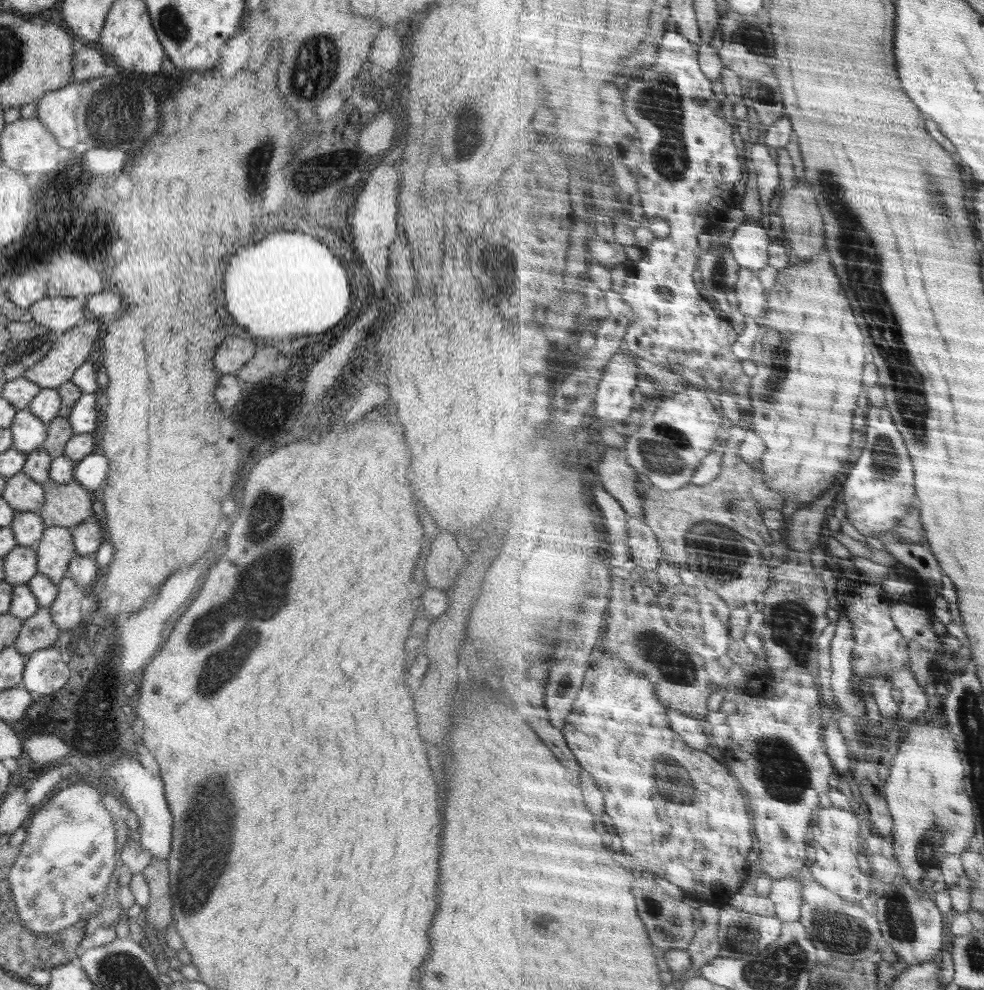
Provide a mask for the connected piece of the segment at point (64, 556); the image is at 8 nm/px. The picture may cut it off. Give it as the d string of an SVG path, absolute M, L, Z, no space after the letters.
M62 526L46 527L35 549L37 572L58 585L67 576L70 559L76 553L72 530Z

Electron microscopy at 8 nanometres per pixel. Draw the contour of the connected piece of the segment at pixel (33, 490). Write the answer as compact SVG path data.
M23 472L6 478L6 486L1 497L15 512L38 513L45 503L43 485L34 482Z

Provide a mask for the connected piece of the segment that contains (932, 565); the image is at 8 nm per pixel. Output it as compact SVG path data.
M884 535L879 539L898 562L904 562L906 566L910 566L910 569L920 574L924 583L930 580L936 586L936 590L942 592L946 570L940 566L940 562L936 558L936 554L930 550L929 544L926 546L923 544L902 544L894 538L894 535Z

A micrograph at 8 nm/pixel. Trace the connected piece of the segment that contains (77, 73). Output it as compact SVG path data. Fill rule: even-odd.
M74 40L74 69L71 82L102 77L102 73L111 63L101 51L98 45Z

